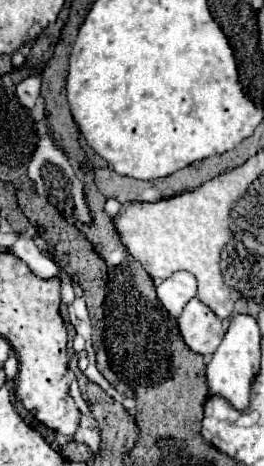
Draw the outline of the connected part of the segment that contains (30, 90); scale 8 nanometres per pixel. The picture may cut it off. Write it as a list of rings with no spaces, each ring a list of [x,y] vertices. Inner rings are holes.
[[[26,77],[16,85],[16,95],[20,103],[28,109],[32,109],[40,97],[40,79],[38,77]]]

